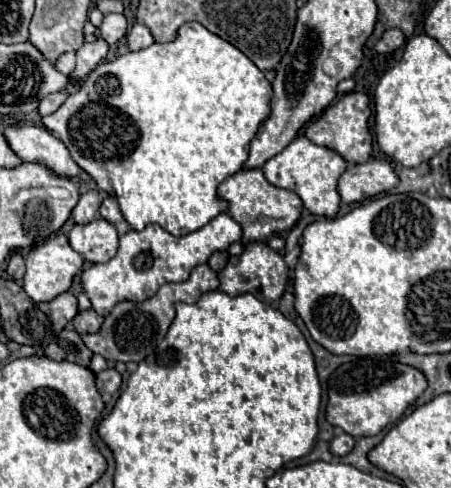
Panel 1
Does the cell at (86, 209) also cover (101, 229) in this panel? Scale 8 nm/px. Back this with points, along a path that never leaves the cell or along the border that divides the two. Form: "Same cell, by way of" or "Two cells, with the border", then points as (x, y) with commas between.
Two cells, with the border (76, 224), (91, 223), (93, 220), (95, 220), (95, 218), (99, 217)

